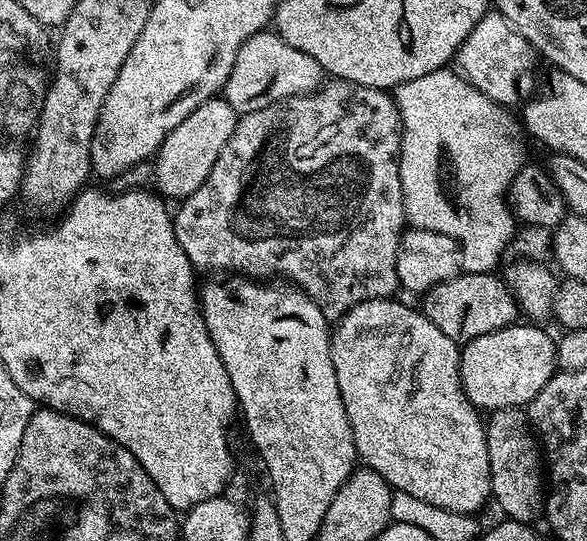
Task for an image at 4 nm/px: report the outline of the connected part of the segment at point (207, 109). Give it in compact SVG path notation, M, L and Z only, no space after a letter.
M221 95L211 97L201 103L197 111L185 115L185 119L181 119L181 123L177 123L173 131L169 131L153 158L157 185L159 181L158 192L167 199L182 199L193 195L193 191L197 191L197 187L201 187L201 183L209 179L209 171L213 171L213 163L217 163L217 155L221 155L239 119L240 114L233 107L229 107L229 103Z

